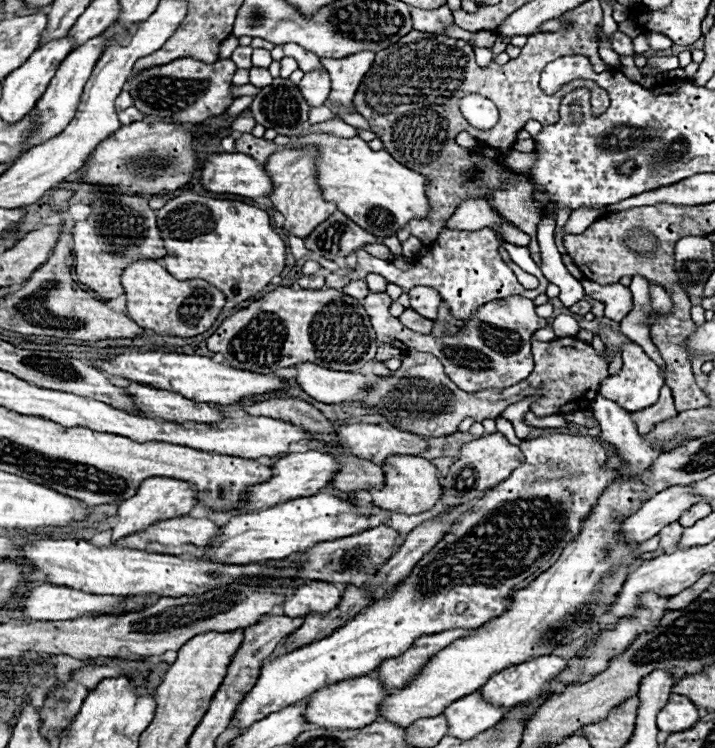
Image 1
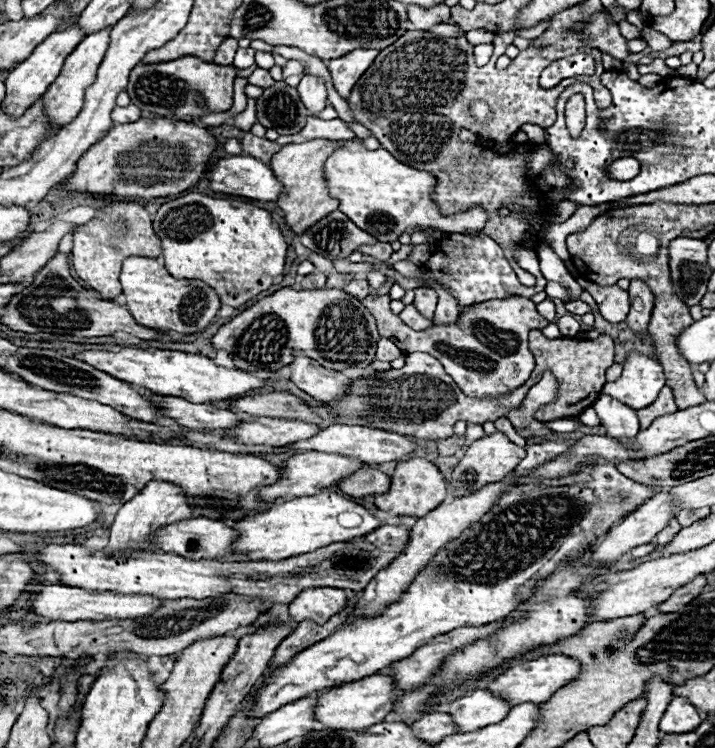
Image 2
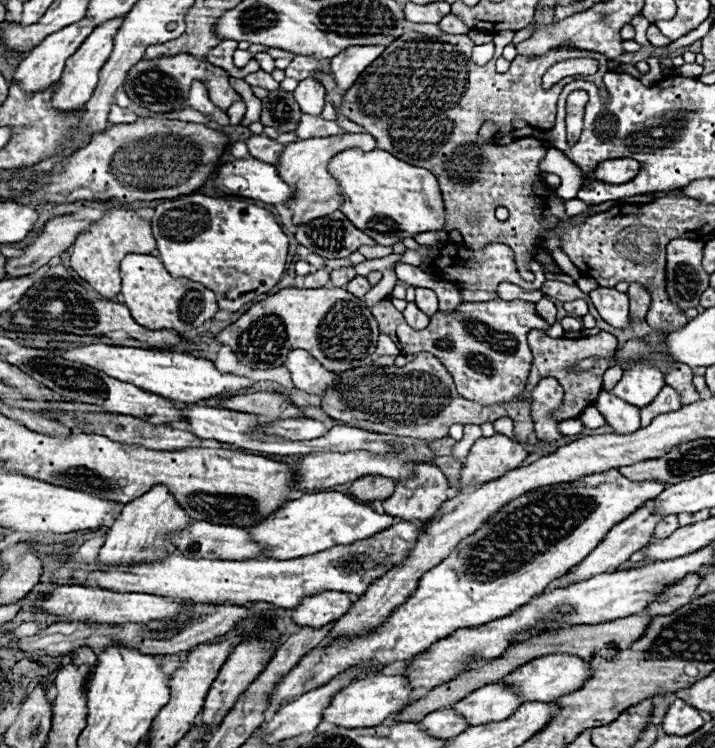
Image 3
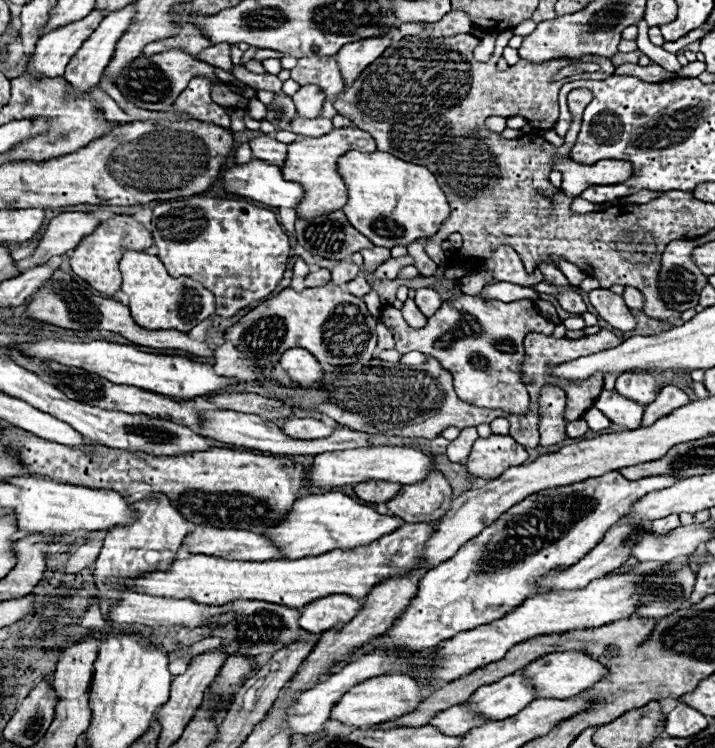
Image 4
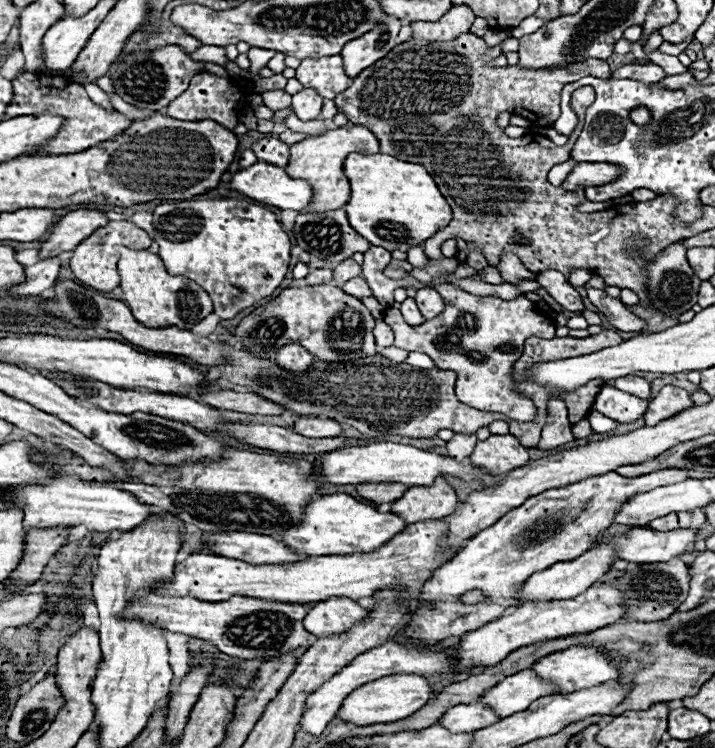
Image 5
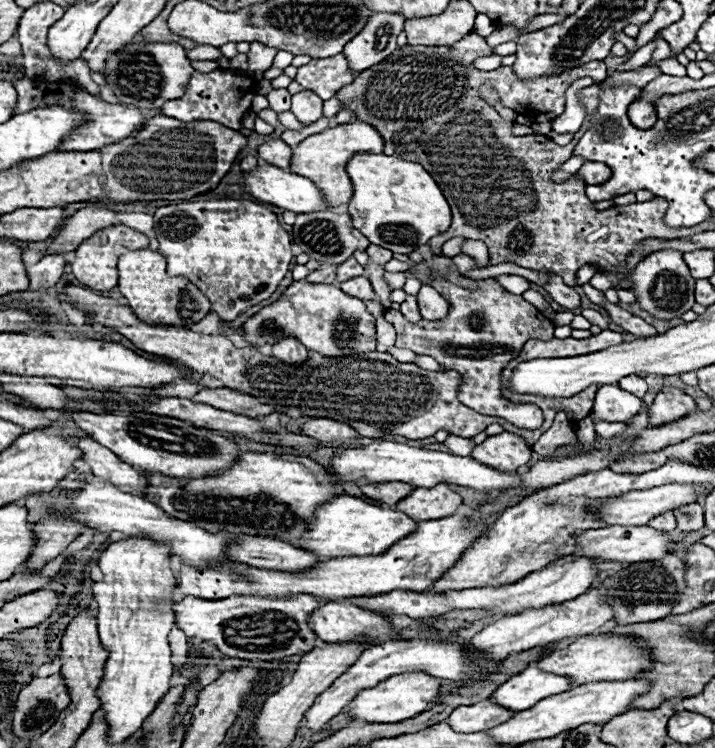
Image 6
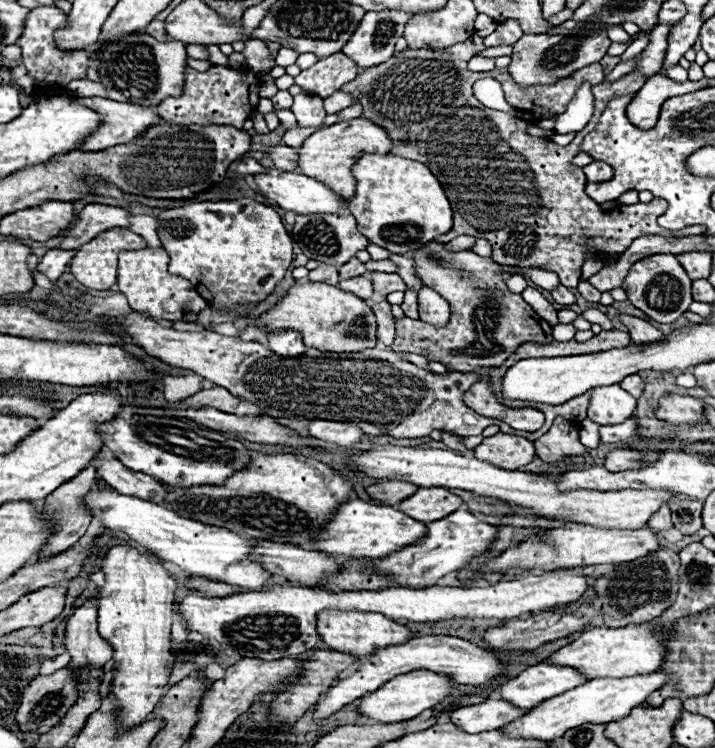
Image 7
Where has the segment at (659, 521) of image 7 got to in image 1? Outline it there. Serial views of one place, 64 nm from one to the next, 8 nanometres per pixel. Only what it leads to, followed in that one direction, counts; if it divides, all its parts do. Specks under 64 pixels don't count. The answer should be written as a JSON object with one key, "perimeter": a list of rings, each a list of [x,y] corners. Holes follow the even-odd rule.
{"perimeter":[[[672,522],[672,524],[668,524],[668,526],[664,526],[662,530],[660,530],[660,548],[664,548],[664,550],[670,550],[670,548],[674,548],[674,544],[676,544],[676,540],[680,540],[680,532],[682,532],[684,528],[678,524],[678,522]]]}

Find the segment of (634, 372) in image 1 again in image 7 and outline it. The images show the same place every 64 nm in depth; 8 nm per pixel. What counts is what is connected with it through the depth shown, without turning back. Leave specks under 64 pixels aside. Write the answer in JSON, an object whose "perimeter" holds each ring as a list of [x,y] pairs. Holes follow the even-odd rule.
{"perimeter":[[[630,374],[628,378],[624,378],[624,380],[620,382],[620,386],[622,386],[626,392],[630,392],[634,398],[638,398],[638,396],[642,394],[642,390],[644,390],[644,382],[642,382],[642,378],[640,378],[638,374]]]}

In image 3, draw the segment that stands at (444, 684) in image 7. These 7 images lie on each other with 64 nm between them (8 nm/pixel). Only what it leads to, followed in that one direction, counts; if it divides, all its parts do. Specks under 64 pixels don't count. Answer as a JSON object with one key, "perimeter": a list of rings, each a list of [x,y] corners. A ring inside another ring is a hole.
{"perimeter":[[[370,674],[338,692],[324,710],[324,720],[342,728],[374,728],[380,726],[390,714],[402,712],[412,702],[412,686],[406,676]]]}

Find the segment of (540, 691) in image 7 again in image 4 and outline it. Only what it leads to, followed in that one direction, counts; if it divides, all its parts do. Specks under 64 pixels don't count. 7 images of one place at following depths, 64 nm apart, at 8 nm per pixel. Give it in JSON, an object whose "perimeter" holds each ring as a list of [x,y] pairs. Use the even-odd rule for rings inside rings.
{"perimeter":[[[512,674],[480,688],[472,700],[466,702],[466,706],[480,712],[482,716],[488,716],[490,720],[504,720],[526,708],[534,698],[536,690],[528,678],[522,674]]]}

